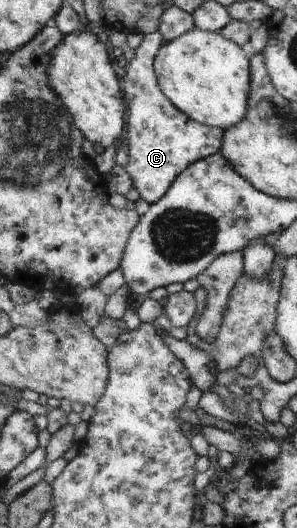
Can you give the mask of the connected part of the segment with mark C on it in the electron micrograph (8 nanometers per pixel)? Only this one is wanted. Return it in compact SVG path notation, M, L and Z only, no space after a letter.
M160 31L145 35L141 46L135 51L135 58L127 64L124 76L125 102L129 105L126 130L129 158L126 168L134 188L150 205L165 198L173 182L189 166L223 151L224 146L224 130L205 126L196 119L189 118L161 90L154 64L165 42Z

